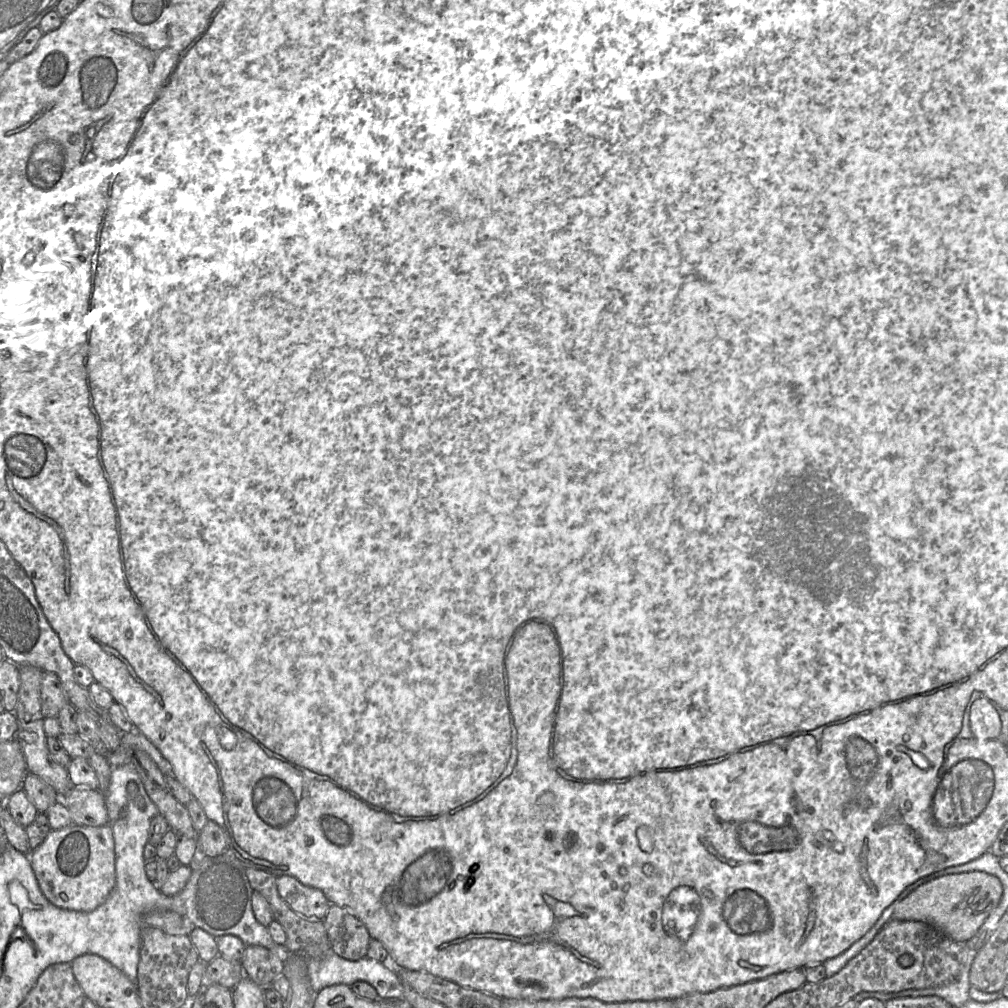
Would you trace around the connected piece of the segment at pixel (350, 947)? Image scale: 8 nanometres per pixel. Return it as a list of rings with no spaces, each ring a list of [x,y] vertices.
[[[331,904],[323,922],[334,953],[352,961],[367,957],[371,936],[364,923],[354,914]]]

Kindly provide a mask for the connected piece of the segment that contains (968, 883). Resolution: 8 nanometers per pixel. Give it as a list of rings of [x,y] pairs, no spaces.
[[[982,871],[949,874],[928,881],[904,898],[892,914],[893,920],[925,922],[956,942],[970,940],[999,904],[1001,882]]]

